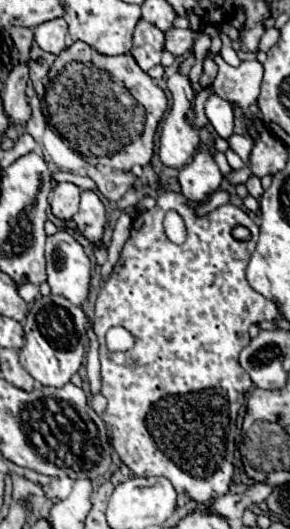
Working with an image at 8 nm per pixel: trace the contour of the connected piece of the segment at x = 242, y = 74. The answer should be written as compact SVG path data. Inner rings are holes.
M204 29L211 36L211 51L215 55L215 63L218 65L217 77L213 81L215 93L231 103L235 109L245 109L253 103L257 103L259 97L259 85L263 77L263 65L253 61L241 61L239 67L231 67L221 57L222 41L217 29Z

